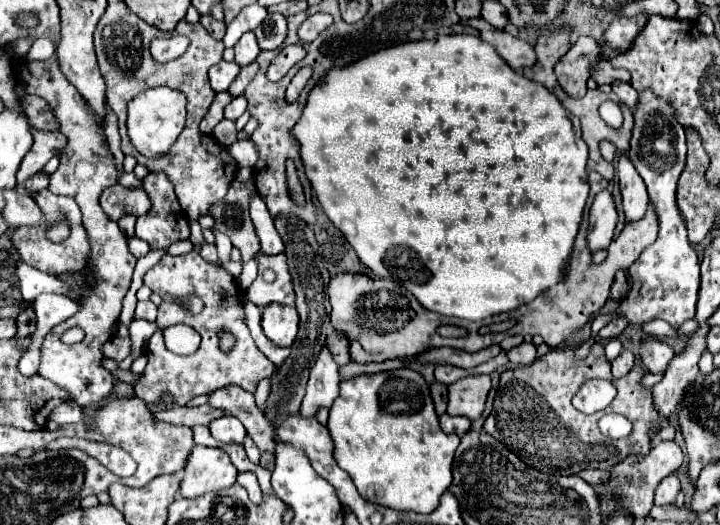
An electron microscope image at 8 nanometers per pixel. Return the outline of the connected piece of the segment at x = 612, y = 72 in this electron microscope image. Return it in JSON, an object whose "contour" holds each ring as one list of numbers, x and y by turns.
{"contour":[[601,57,599,65,595,65,595,69,591,69,591,77,593,77,599,85,611,83,611,81,615,81,615,79,629,81,627,69,615,69,615,67,609,63,609,59,605,59,605,57]]}

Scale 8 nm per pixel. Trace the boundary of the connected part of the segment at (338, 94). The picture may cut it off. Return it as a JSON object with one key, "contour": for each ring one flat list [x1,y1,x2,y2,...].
{"contour":[[439,35,435,39,407,41,403,45,393,45,391,49,371,53,371,57,363,57,363,61,331,69,331,73,327,73,327,77,323,77,323,81,311,89,303,115,291,129,291,135,301,145,299,153,305,167,305,177,309,179,325,215,345,235,361,263,379,277,403,285,425,309,467,321,481,321,485,317,531,303,541,291,553,287,563,277,561,269,571,255,573,239,577,235,589,195,585,171,587,145,581,139,579,121,571,121,565,107,549,89,543,89,543,85,517,75,481,37]]}

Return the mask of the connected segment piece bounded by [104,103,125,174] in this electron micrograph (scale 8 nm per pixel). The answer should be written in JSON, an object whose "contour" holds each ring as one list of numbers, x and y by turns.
{"contour":[[106,103,107,119,104,134,106,135,110,152,114,156,115,165,119,172,123,173,123,160,125,155,121,151,121,138,118,131,117,116]]}

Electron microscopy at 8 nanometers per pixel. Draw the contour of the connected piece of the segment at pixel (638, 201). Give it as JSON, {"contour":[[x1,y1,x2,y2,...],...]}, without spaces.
{"contour":[[621,155,617,161,617,175,619,175,619,189,623,199,623,211,625,221,639,221,647,213,649,197,647,189,643,185,643,179,635,171,633,163,627,159,627,155]]}

